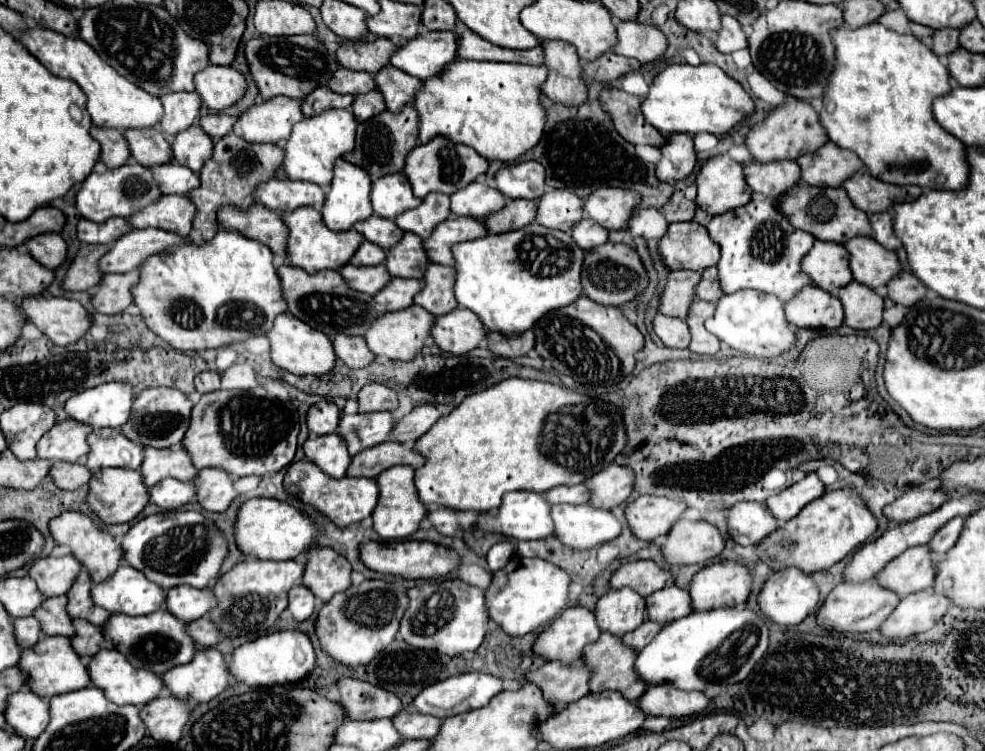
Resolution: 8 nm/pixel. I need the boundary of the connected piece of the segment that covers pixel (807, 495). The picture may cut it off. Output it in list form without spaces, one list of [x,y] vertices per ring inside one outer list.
[[[812,471],[812,473],[806,473],[806,477],[802,481],[790,485],[788,489],[784,489],[778,495],[772,495],[766,501],[766,505],[768,505],[770,515],[774,515],[778,521],[784,523],[784,521],[794,519],[806,503],[810,503],[812,499],[818,499],[820,495],[824,495],[824,491],[826,491],[824,483]]]

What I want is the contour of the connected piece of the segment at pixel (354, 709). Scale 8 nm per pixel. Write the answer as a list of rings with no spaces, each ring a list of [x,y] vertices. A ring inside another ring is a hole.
[[[340,679],[338,687],[340,703],[344,703],[348,719],[392,719],[402,711],[402,701],[396,695],[372,683],[360,679]]]

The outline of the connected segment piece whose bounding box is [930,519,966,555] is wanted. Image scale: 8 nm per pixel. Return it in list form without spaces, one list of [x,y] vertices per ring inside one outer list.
[[[952,519],[952,523],[948,523],[948,527],[940,529],[936,533],[936,539],[932,539],[932,543],[930,543],[932,551],[936,551],[936,555],[944,555],[946,551],[950,551],[958,541],[964,523],[966,523],[966,519]]]

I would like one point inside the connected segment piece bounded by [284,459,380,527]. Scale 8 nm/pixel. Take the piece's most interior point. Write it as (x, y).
(348, 500)

